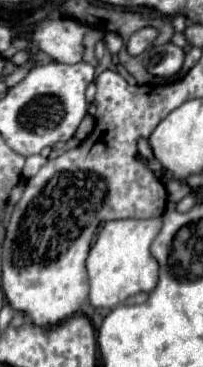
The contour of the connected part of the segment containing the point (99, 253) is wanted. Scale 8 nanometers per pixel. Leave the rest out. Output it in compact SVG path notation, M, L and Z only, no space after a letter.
M162 218L110 220L100 226L94 246L86 258L90 278L90 304L94 308L114 308L138 292L152 292L158 282L158 262L150 256L150 244L158 236Z

